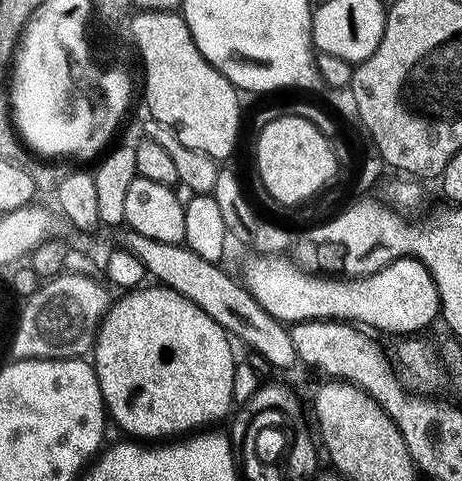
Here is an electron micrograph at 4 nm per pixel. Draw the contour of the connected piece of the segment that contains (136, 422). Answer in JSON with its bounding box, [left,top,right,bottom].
[91,283,237,443]

